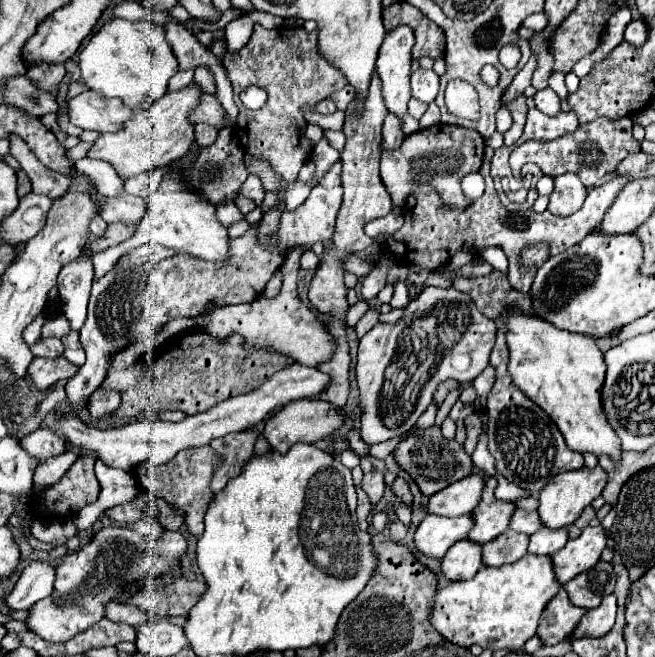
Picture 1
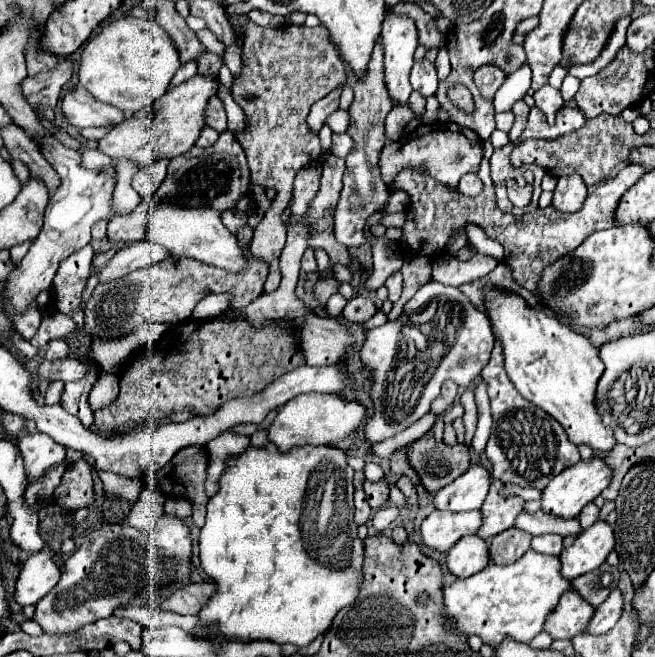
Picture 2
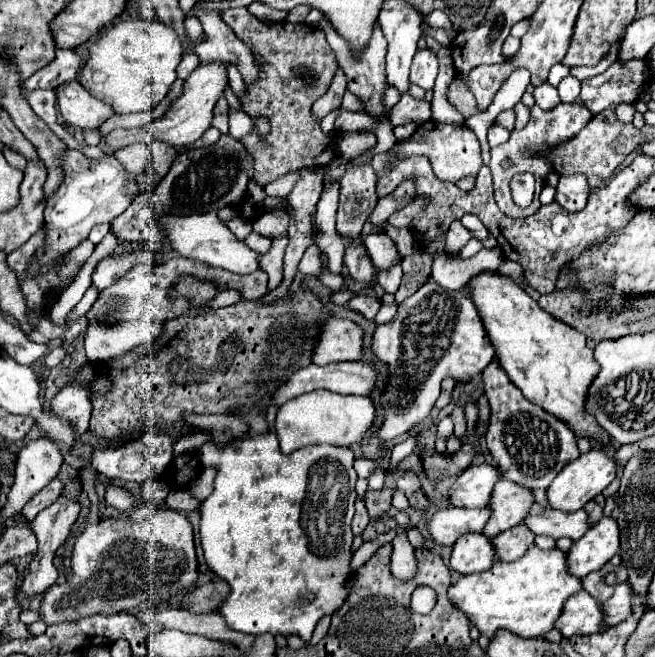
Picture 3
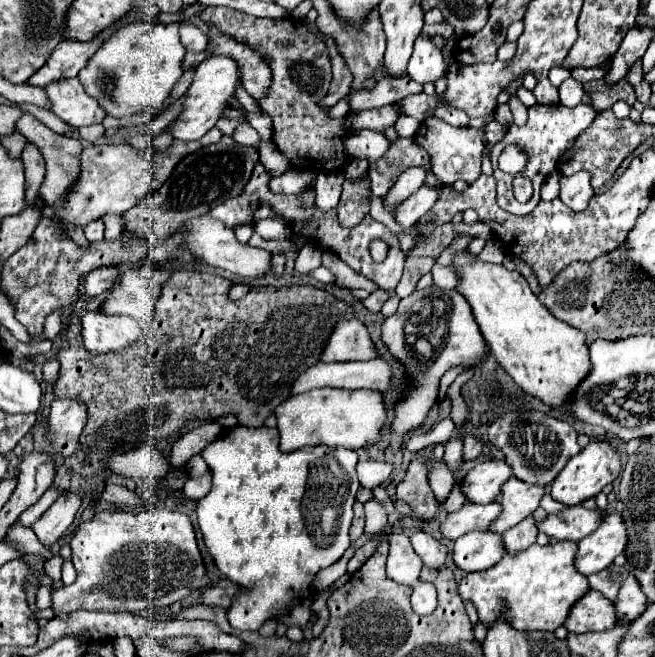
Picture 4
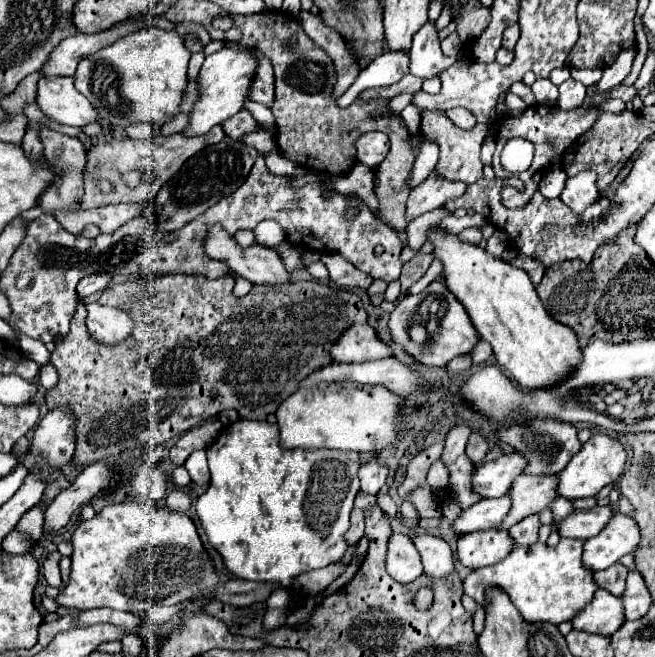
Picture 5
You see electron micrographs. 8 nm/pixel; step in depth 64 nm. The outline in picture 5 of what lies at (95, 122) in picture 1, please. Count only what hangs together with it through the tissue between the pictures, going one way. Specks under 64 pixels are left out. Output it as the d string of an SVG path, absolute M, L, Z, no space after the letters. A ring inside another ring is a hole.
M70 76L42 78L36 86L36 104L44 116L52 122L66 126L86 126L96 122L96 110L92 104L74 88Z

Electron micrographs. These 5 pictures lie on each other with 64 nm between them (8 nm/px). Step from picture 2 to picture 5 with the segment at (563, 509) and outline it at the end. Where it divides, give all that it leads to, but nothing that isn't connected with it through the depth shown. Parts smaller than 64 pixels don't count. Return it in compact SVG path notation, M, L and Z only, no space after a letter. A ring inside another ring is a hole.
M596 432L582 446L582 450L568 462L568 466L558 474L558 494L568 500L596 496L606 484L612 484L622 476L626 462L628 462L628 452L624 444L616 438L610 438L608 434Z

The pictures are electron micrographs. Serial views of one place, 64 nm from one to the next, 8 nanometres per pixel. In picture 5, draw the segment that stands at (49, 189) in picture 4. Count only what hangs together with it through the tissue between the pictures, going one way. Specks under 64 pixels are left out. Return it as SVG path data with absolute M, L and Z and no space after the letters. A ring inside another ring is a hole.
M44 128L40 132L40 140L42 140L44 148L46 148L44 150L46 158L50 162L54 162L58 176L56 176L54 184L44 192L44 196L40 196L38 206L44 212L54 212L54 210L72 212L72 210L78 210L80 208L80 192L84 192L82 170L84 170L84 164L86 164L86 146L82 144L82 140L72 138L72 136L66 136L66 134L60 134L60 132L50 130L50 128Z

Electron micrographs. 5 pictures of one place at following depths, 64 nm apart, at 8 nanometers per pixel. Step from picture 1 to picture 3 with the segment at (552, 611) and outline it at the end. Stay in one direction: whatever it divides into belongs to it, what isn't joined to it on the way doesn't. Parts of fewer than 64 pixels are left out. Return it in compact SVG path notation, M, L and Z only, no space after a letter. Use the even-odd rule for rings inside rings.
M580 590L564 604L564 612L556 622L556 628L566 636L594 634L604 628L604 606L588 592Z

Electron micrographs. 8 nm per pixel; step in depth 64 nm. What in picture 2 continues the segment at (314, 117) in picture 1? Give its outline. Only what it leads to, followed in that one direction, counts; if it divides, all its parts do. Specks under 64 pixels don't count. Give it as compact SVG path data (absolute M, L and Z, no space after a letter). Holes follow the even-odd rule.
M336 110L328 116L326 124L332 128L332 132L346 132L346 128L350 126L350 114L346 110Z

